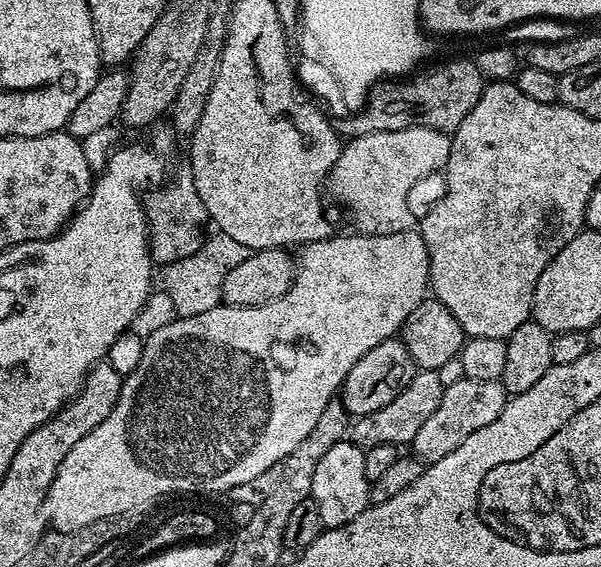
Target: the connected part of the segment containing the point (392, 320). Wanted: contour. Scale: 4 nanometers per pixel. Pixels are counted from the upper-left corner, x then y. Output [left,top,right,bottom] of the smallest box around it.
[45,231,429,531]

